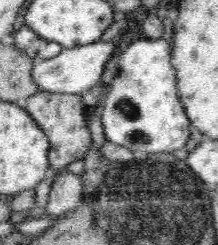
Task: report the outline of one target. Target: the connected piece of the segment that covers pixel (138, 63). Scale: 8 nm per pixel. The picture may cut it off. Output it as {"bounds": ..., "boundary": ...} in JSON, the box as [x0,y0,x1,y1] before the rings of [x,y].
{"bounds":[102,37,192,158],"boundary":[[[136,37],[121,54],[119,73],[108,86],[102,113],[106,140],[131,150],[135,158],[174,152],[185,147],[191,135],[192,123],[178,96],[169,46],[171,42],[162,38]]]}

